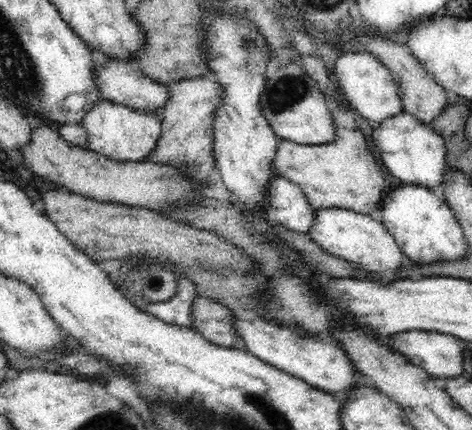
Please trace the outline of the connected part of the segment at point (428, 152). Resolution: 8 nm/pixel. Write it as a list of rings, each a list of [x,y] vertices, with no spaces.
[[[403,112],[384,120],[374,130],[373,141],[381,152],[380,158],[394,178],[403,185],[434,189],[443,184],[447,164],[445,140],[434,132],[430,124],[422,124],[414,114]]]

